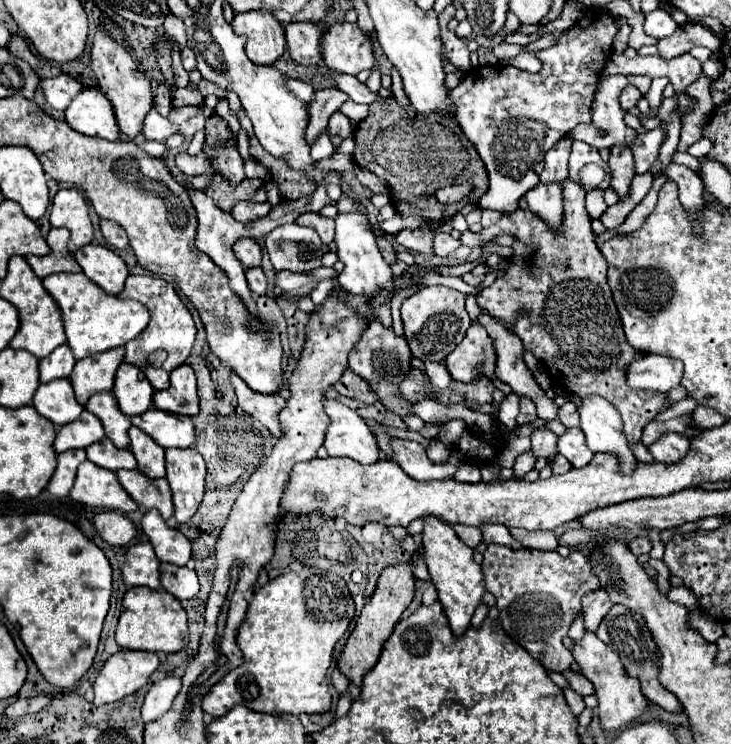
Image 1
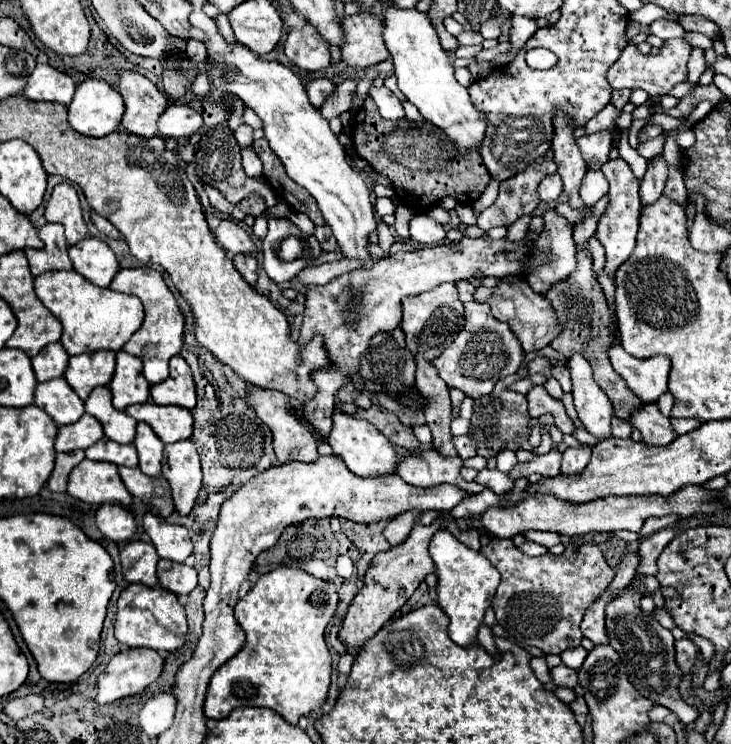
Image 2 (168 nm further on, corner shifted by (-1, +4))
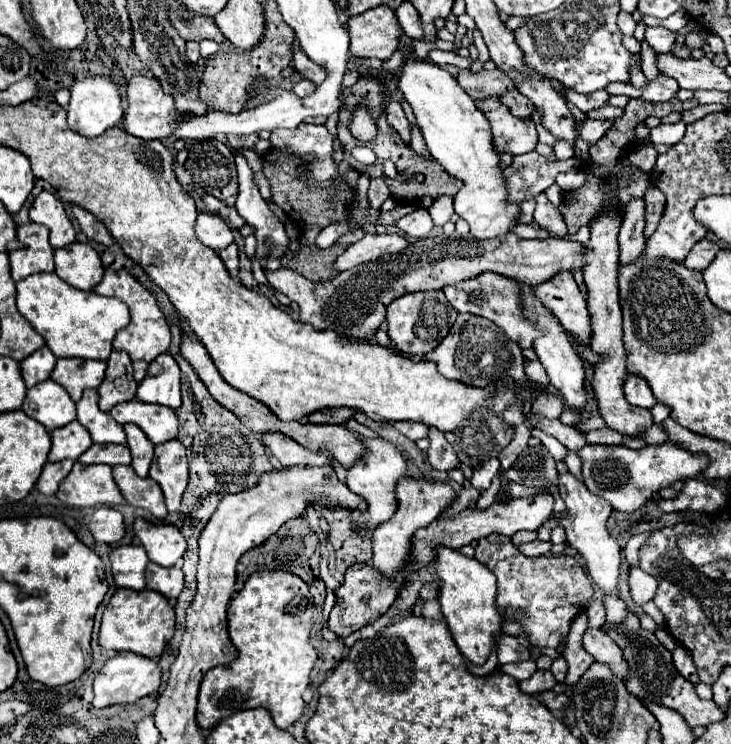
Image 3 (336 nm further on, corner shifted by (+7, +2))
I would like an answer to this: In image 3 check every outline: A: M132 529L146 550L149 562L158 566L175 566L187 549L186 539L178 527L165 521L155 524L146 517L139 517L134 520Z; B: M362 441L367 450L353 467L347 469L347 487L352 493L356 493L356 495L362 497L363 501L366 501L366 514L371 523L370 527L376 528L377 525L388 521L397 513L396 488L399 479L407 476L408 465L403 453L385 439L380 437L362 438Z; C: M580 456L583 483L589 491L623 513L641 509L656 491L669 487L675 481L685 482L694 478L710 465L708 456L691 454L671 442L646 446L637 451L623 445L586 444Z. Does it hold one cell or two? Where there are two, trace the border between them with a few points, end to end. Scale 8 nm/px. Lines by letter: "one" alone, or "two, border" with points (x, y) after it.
A: one
B: one
C: one

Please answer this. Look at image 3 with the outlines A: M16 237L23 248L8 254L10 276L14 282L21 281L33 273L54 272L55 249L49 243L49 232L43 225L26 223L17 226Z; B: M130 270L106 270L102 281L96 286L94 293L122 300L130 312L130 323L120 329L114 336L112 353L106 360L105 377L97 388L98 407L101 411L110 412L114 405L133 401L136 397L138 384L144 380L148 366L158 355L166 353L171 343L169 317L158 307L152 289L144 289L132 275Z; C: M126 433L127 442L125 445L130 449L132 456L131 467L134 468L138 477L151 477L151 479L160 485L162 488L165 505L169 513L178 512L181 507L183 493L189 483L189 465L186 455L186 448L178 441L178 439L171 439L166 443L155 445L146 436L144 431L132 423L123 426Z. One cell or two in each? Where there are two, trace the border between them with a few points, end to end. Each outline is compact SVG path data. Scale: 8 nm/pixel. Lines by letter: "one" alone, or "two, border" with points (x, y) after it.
A: one
B: two, border (113, 350), (123, 350), (128, 355), (131, 361), (133, 378), (138, 383)
C: two, border (155, 445), (153, 447), (153, 457), (148, 468), (149, 475)

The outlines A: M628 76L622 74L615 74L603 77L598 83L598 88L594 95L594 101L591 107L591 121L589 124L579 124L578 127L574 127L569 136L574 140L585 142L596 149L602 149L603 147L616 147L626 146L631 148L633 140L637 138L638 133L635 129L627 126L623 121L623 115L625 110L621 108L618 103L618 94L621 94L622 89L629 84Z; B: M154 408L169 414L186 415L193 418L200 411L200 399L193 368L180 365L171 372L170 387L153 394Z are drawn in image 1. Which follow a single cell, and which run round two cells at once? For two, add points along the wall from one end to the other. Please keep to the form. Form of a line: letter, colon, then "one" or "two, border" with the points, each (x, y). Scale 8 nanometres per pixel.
A: one
B: one

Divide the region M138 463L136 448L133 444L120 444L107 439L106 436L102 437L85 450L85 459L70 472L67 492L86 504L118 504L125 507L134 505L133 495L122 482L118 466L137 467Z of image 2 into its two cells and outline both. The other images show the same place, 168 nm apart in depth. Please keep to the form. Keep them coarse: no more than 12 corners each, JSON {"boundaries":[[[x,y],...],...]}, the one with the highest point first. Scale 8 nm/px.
{"boundaries":[[[106,436],[85,458],[123,467],[139,463],[133,444]],[[85,458],[67,492],[86,504],[134,505],[117,465]]]}

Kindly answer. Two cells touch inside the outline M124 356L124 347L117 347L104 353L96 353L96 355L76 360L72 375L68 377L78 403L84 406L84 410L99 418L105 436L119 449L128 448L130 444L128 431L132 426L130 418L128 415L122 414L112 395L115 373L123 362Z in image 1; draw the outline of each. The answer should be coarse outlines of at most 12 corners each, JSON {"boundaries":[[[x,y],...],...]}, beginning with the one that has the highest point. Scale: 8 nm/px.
{"boundaries":[[[117,347],[76,360],[68,378],[80,405],[112,392]],[[112,392],[95,393],[84,410],[99,418],[119,449],[128,448],[132,426]]]}

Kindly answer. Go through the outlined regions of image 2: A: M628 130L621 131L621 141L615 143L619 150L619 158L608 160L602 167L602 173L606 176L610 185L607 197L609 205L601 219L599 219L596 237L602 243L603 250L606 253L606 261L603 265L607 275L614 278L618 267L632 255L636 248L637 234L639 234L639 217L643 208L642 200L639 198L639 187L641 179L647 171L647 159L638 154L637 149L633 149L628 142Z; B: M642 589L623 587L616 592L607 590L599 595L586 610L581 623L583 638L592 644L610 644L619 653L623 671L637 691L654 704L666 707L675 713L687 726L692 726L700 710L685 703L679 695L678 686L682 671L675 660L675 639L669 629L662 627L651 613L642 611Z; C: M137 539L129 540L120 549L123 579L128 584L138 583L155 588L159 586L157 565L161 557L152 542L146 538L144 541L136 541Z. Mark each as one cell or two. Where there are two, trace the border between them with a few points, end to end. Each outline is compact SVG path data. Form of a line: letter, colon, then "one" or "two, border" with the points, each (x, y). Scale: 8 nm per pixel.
A: two, border (619, 158), (629, 166), (631, 172), (640, 180)
B: two, border (632, 589), (617, 596), (604, 610), (604, 627), (609, 643)
C: one

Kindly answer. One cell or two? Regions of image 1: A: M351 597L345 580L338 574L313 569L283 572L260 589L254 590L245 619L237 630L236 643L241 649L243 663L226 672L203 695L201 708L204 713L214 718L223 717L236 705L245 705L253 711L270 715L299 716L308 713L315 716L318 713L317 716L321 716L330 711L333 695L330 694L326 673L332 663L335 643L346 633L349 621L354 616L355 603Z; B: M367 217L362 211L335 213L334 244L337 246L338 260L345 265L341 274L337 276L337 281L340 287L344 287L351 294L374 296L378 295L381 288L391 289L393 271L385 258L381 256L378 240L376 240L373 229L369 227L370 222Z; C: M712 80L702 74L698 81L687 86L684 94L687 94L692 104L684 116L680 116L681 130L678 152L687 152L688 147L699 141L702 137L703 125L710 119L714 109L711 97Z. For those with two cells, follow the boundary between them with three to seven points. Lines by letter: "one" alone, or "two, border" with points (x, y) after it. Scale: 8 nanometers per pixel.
A: one
B: one
C: one

